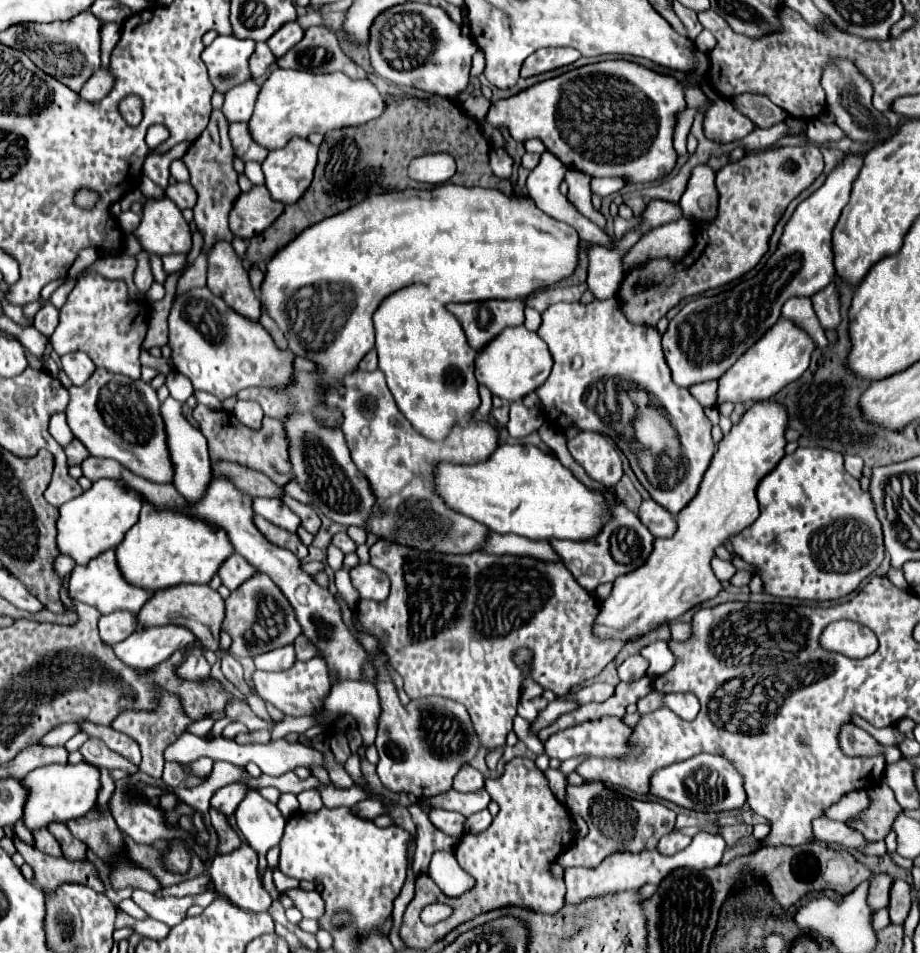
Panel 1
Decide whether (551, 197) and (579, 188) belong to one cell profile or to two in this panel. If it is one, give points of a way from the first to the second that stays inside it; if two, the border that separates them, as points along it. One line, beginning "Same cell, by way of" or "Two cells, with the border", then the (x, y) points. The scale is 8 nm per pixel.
Two cells, with the border (567, 196), (575, 210), (578, 210), (583, 216), (588, 217), (592, 223), (595, 223), (600, 229), (604, 230)

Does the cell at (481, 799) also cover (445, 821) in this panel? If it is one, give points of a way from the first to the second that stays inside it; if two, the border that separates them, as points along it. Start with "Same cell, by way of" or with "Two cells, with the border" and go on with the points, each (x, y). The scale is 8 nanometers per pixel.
Two cells, with the border (432, 808), (452, 810), (461, 813), (465, 818)

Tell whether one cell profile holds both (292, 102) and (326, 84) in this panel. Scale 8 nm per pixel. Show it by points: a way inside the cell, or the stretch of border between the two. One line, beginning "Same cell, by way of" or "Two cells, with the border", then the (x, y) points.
Same cell, by way of (309, 95)

